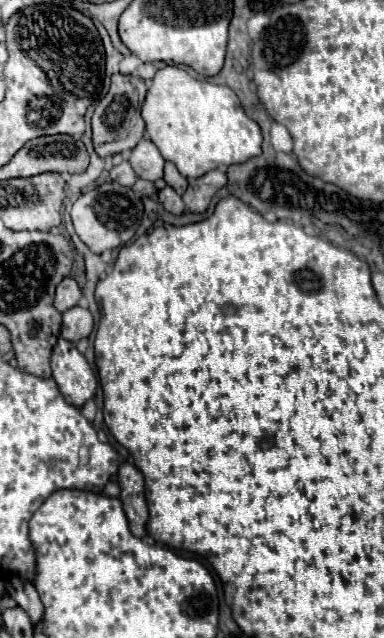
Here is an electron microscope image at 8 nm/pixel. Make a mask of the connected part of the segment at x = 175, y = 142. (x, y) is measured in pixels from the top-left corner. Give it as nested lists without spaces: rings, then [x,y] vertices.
[[[167,65],[155,73],[141,115],[149,139],[157,145],[163,159],[175,163],[187,179],[243,163],[261,153],[261,127],[245,113],[235,91],[225,85],[199,81],[175,65]]]

